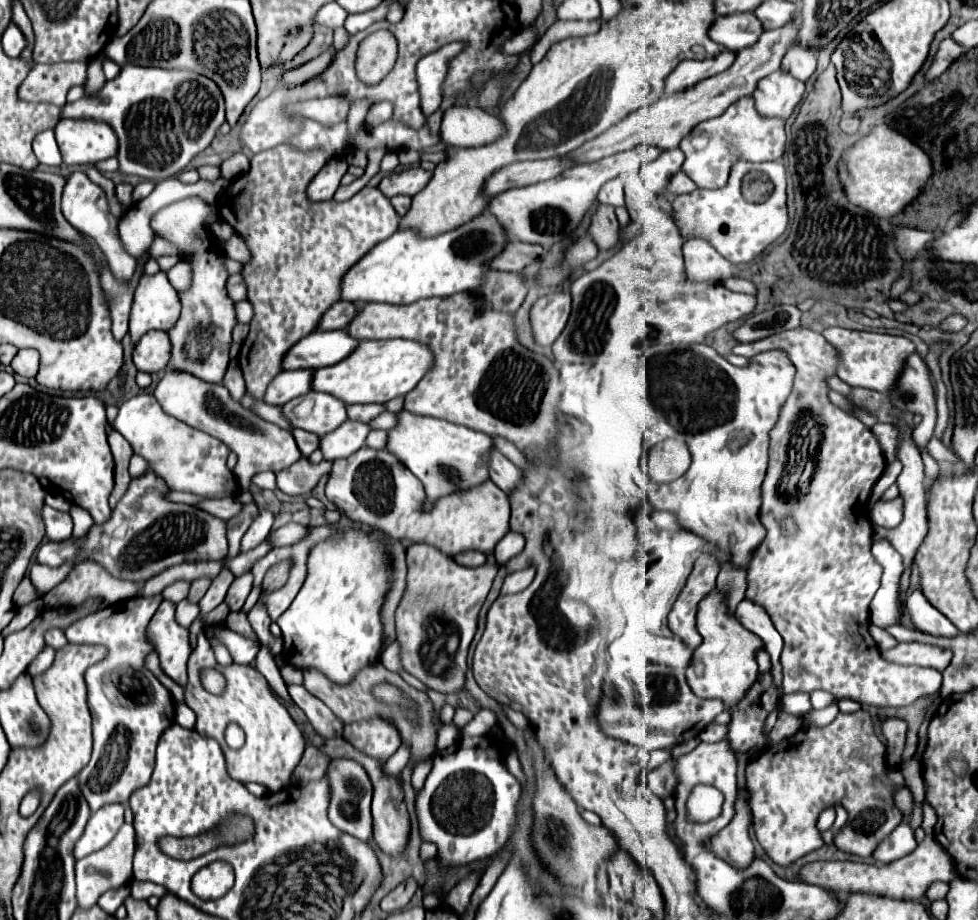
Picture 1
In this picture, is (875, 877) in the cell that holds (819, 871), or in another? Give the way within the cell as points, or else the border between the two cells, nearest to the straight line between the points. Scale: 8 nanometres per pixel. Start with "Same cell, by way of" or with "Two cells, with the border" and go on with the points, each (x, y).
Same cell, by way of (822, 878), (870, 888)

